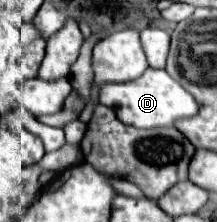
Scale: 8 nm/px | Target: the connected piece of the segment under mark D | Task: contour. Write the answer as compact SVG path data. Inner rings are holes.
M146 69L144 75L138 77L136 81L104 85L104 89L100 89L100 103L114 109L114 113L126 125L140 129L172 127L174 121L198 113L198 103L194 101L194 97L178 81L174 81L164 69Z

